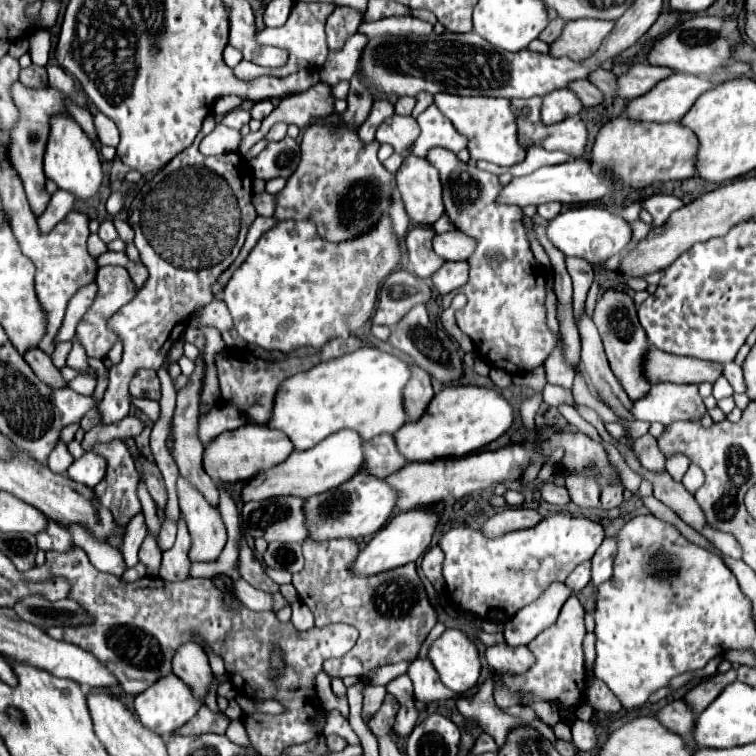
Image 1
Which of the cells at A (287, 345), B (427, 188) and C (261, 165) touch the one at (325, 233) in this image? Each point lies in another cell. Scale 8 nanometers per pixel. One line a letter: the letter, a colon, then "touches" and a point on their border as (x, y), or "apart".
A: touches (329, 240)
B: touches (394, 182)
C: touches (298, 163)

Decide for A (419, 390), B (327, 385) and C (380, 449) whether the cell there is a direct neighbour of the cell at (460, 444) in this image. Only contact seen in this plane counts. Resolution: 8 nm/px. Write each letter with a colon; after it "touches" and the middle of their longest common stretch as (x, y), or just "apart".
A: touches (424, 411)
B: touches (401, 426)
C: touches (399, 450)

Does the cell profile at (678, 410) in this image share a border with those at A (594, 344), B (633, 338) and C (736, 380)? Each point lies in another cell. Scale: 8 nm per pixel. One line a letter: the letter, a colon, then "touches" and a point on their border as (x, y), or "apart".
A: touches (630, 411)
B: touches (645, 394)
C: apart

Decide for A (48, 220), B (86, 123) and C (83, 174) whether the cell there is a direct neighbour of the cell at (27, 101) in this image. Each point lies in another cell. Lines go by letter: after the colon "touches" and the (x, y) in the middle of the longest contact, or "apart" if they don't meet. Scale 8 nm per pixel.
A: touches (46, 206)
B: touches (82, 107)
C: touches (48, 140)

